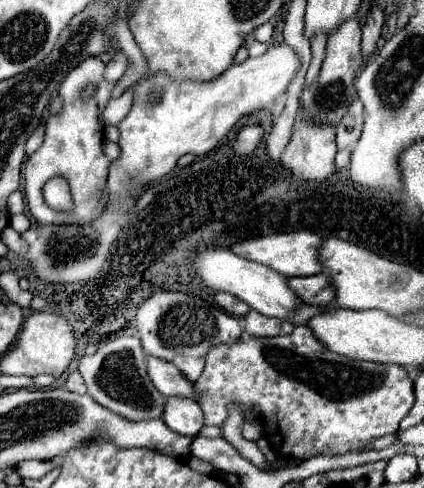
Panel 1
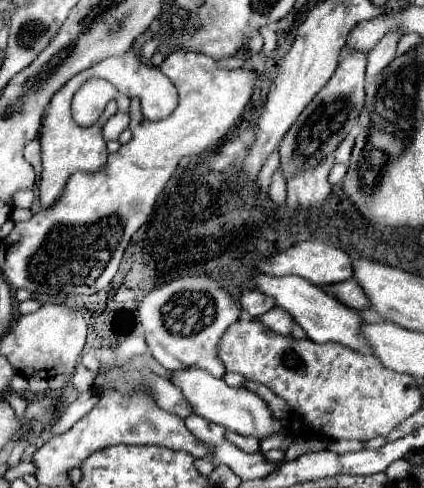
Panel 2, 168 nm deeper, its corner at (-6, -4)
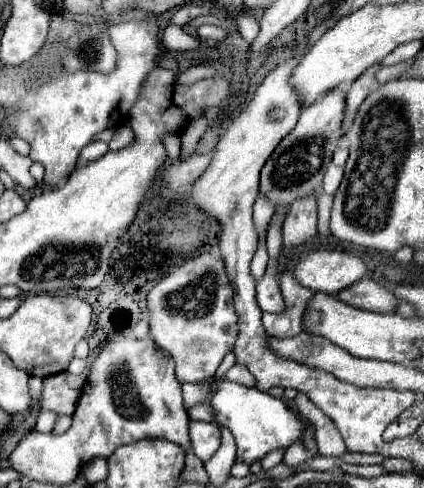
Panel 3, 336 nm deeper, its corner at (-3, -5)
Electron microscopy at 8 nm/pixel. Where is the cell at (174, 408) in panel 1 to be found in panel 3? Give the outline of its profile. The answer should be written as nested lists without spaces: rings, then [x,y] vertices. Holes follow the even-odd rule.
[[[189,422],[189,436],[191,436],[191,450],[203,462],[215,454],[221,442],[221,430],[215,422]]]

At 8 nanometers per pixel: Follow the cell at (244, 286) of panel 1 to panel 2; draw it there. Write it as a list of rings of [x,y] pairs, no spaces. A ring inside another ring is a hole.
[[[264,273],[252,275],[252,281],[254,281],[256,291],[260,291],[266,297],[272,297],[276,307],[288,311],[294,317],[294,321],[306,331],[310,341],[314,341],[314,343],[334,341],[334,343],[346,345],[354,351],[368,353],[366,341],[362,341],[362,335],[360,335],[362,319],[358,317],[358,313],[354,309],[338,303],[334,297],[326,295],[320,287],[308,283],[302,277],[274,277],[274,275],[264,275]]]

